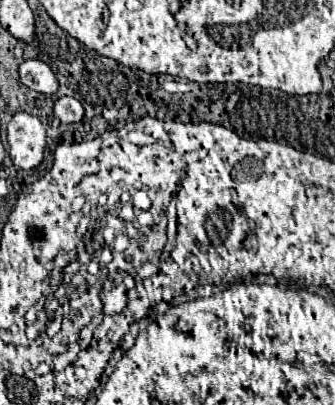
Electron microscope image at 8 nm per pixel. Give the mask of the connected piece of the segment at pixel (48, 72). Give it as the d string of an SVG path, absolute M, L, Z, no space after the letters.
M25 60L19 66L19 78L27 88L41 94L53 94L57 90L57 78L53 70L41 60Z

